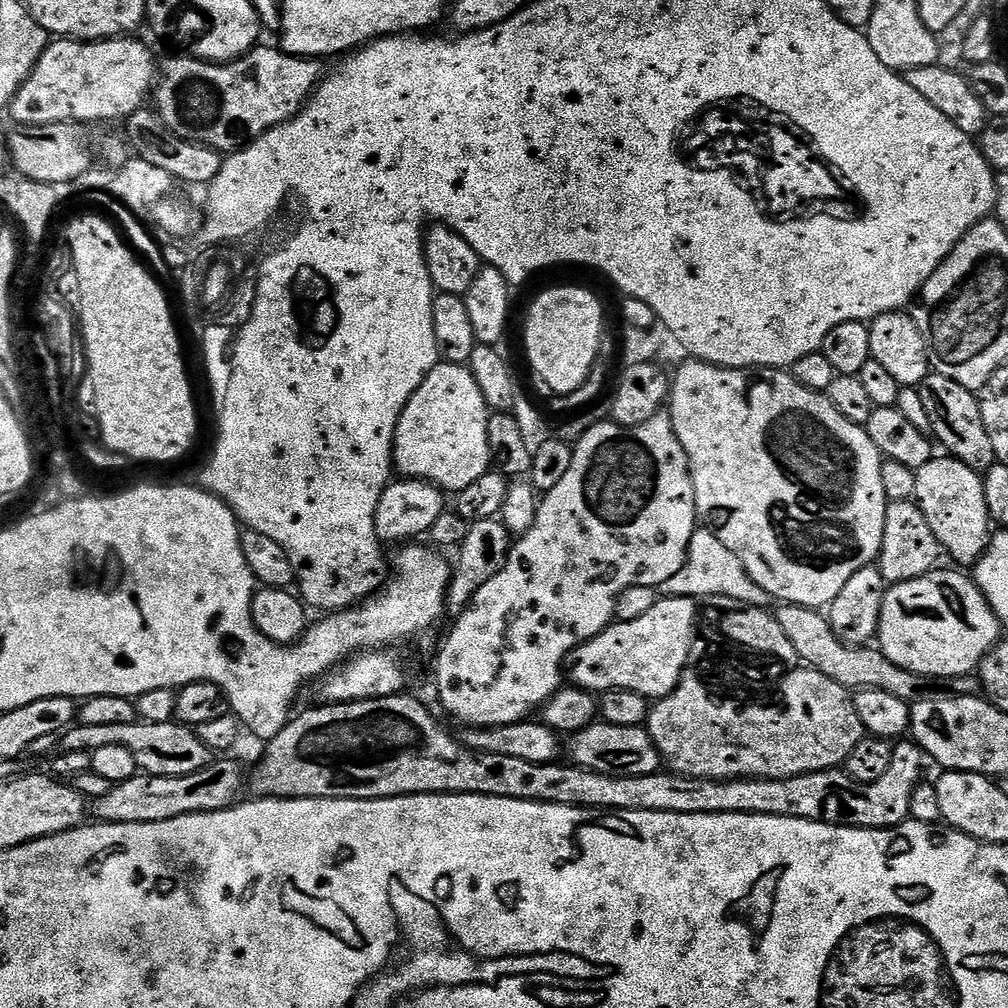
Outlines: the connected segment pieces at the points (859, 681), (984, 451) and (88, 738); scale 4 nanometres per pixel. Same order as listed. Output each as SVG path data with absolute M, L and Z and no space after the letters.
M784 604L775 609L774 615L782 626L782 631L786 633L788 641L794 645L797 657L807 667L826 674L826 678L834 678L834 682L838 682L846 689L877 688L886 690L886 694L894 694L894 698L902 698L909 702L951 697L953 693L957 696L974 696L981 691L979 675L953 676L950 683L942 676L917 676L916 673L906 672L896 664L883 659L879 647L845 644L833 632L829 617L827 615L824 617L824 614L815 608Z
M929 374L918 385L922 394L922 402L926 405L926 414L930 417L932 436L945 448L949 457L970 466L970 470L981 474L988 471L989 466L997 463L994 446L990 446L990 434L986 434L986 422L982 422L982 410L977 393L966 386L958 386L954 378L946 378Z
M137 722L126 726L86 726L77 723L62 736L63 751L93 752L101 746L122 746L134 754L134 762L141 773L149 776L185 776L202 770L213 763L214 753L196 737L195 731L184 724L158 722L145 724Z

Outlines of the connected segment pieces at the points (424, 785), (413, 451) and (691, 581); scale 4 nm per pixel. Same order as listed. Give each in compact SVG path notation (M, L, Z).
M409 694L398 696L383 696L373 700L351 700L348 704L321 703L321 708L312 708L304 712L300 717L289 719L288 725L278 733L273 740L267 741L264 752L264 761L257 766L247 777L246 784L251 795L256 798L271 798L274 800L389 800L395 796L422 796L425 794L463 794L465 796L501 796L502 798L514 798L515 800L529 800L539 804L565 804L575 808L598 808L601 810L615 810L617 812L677 812L678 814L750 814L751 816L789 816L799 820L813 820L819 824L837 824L843 828L897 828L899 824L909 819L912 810L912 795L914 790L921 784L920 758L922 751L911 738L904 738L892 749L890 767L886 774L878 778L878 782L863 784L854 782L843 770L829 770L815 772L814 774L802 774L794 778L782 778L781 780L759 780L753 776L739 780L703 780L693 776L673 774L668 770L661 770L654 774L642 774L638 778L622 778L621 776L607 776L591 772L585 768L577 768L571 762L553 762L551 764L539 764L538 762L526 762L523 758L510 758L507 754L486 754L485 752L473 752L472 749L460 743L455 735L451 736L438 721L432 717L432 712L420 700L415 700Z
M437 363L400 415L392 447L395 471L409 480L427 480L452 494L460 492L490 470L492 455L486 438L489 415L471 367Z
M697 527L696 533L692 535L692 541L688 543L688 561L662 586L664 596L725 596L728 600L736 600L737 605L747 606L752 610L768 610L773 607L772 595L766 590L762 590L750 578L750 574L738 562L738 554L734 550L726 550L722 542L714 533L707 528Z

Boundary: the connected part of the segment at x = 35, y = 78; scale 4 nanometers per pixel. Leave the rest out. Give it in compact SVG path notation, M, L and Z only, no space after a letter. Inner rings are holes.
M131 35L118 36L107 40L74 40L56 38L34 66L23 86L12 99L10 113L20 126L39 126L41 124L66 124L85 122L84 120L120 120L133 116L145 107L144 99L151 97L158 80L158 60L140 40L132 40Z

